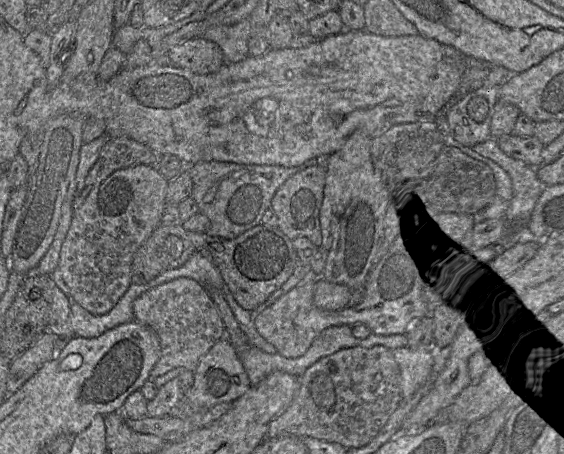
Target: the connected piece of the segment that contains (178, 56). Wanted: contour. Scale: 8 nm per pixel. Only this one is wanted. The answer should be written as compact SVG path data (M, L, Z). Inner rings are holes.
M202 37L171 47L167 55L172 65L199 75L215 73L227 63L220 47Z

